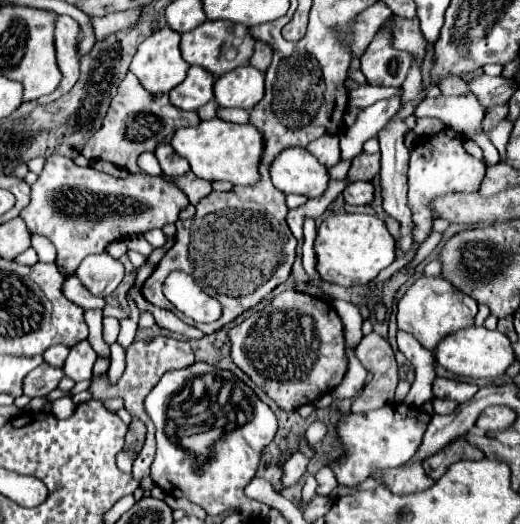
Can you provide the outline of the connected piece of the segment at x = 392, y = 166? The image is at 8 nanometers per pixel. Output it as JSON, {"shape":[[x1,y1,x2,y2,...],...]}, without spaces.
{"shape":[[411,102,407,104,403,110,397,112,395,120,389,120,389,124,377,134,377,140,381,144,381,194,383,194,383,208,389,216,393,216,399,224,401,224,401,248,403,252,409,250,409,246,413,244,413,238,411,238,411,210,407,208,407,164,409,164,409,150,405,148,403,144,403,134,407,132,407,126,403,124,403,118,413,114,415,112,415,106,417,102]]}

